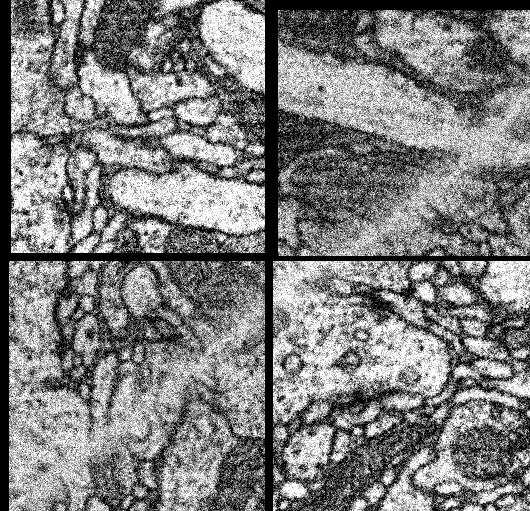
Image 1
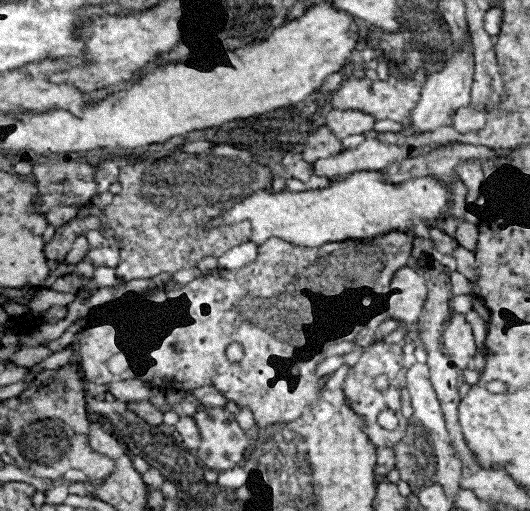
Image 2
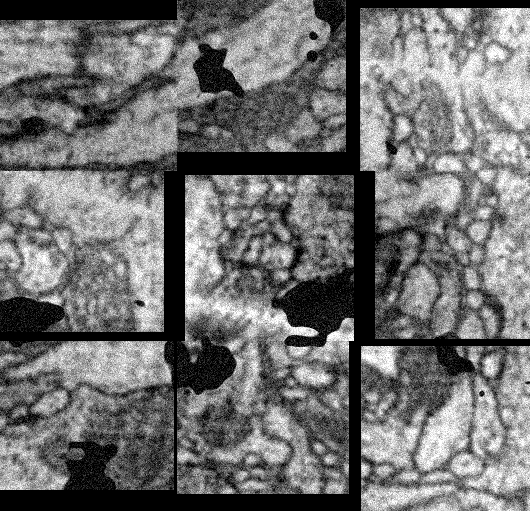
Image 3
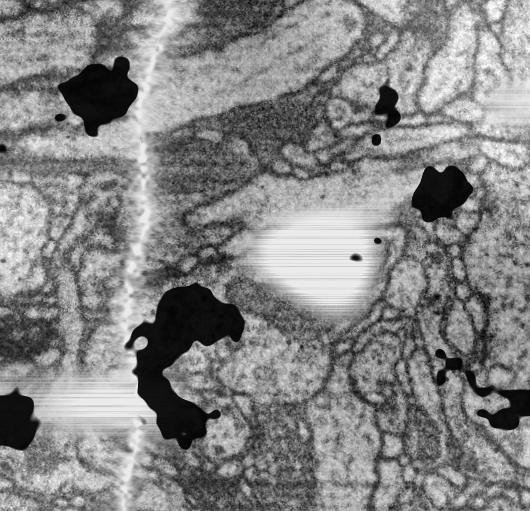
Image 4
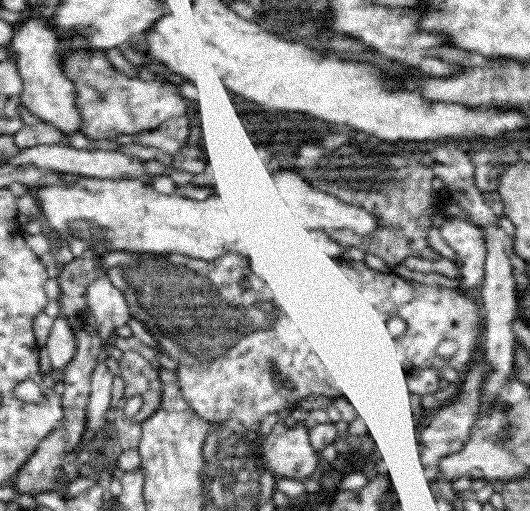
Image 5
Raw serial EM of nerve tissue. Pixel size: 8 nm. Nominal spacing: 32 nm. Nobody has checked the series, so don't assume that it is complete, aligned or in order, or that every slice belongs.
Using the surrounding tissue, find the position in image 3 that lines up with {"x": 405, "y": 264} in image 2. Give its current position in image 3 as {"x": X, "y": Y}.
{"x": 418, "y": 260}

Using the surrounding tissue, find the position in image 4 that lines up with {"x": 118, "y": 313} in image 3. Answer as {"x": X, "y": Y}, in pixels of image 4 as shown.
{"x": 300, "y": 478}

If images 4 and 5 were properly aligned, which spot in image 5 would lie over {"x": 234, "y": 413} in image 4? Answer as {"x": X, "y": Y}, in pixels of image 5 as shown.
{"x": 278, "y": 432}

